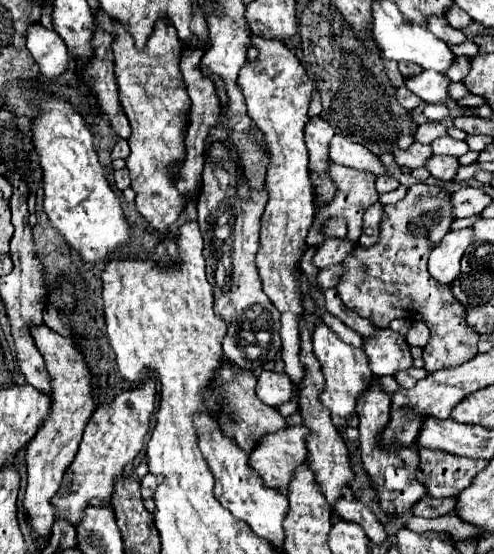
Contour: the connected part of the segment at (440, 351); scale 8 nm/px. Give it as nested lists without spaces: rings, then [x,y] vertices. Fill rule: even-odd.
[[[426,183],[412,185],[402,201],[384,207],[380,241],[368,249],[356,247],[344,259],[346,273],[336,287],[346,307],[374,321],[378,327],[388,327],[396,317],[426,321],[430,339],[422,359],[430,373],[442,367],[458,367],[478,355],[478,333],[466,321],[466,307],[452,295],[450,285],[440,285],[428,273],[430,251],[450,231],[452,221],[454,205],[448,189]]]

